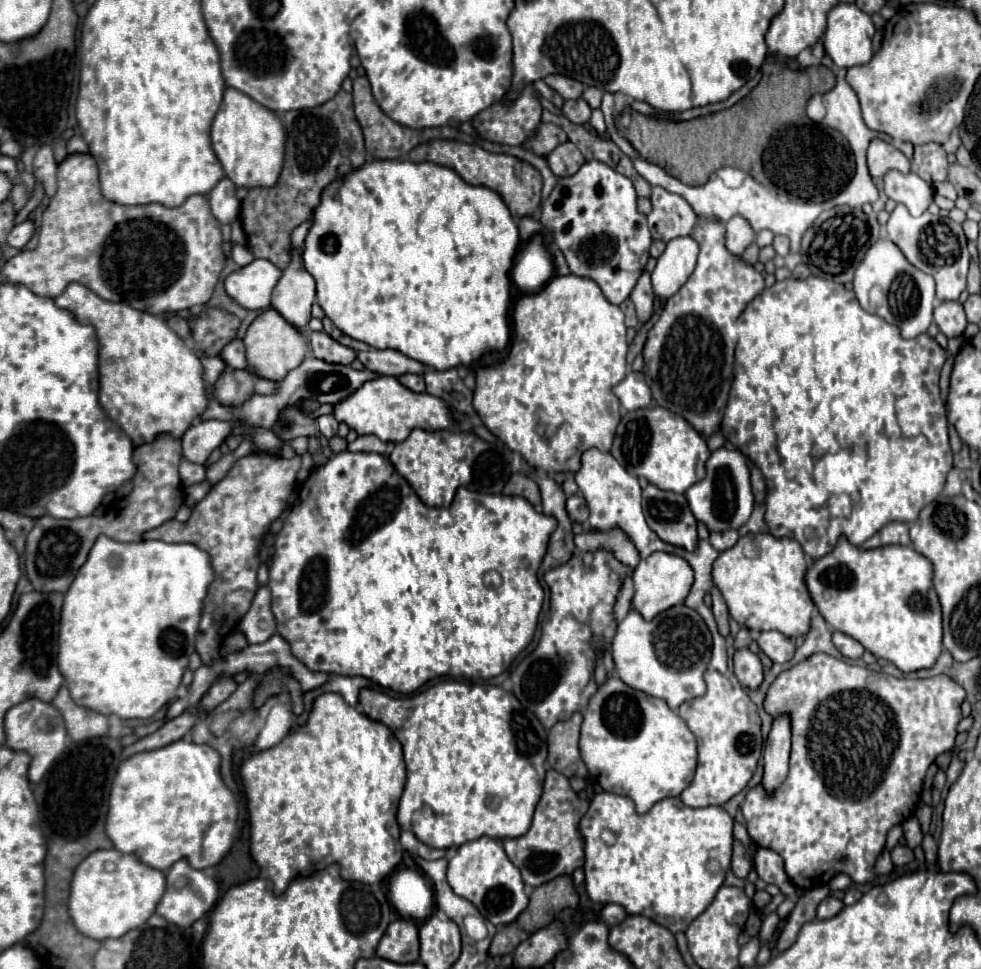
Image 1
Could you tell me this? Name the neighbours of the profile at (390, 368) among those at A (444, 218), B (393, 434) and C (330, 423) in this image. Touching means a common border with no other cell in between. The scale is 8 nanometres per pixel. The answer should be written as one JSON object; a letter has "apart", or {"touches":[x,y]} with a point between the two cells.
{"A":{"touches":[402,354]},"B":{"touches":[387,375]},"C":"apart"}

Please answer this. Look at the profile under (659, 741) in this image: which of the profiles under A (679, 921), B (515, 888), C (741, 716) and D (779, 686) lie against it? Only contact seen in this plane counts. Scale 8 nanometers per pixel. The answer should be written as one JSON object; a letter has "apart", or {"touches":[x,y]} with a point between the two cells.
{"A":{"touches":[634,802]},"B":"apart","C":{"touches":[696,747]},"D":"apart"}

